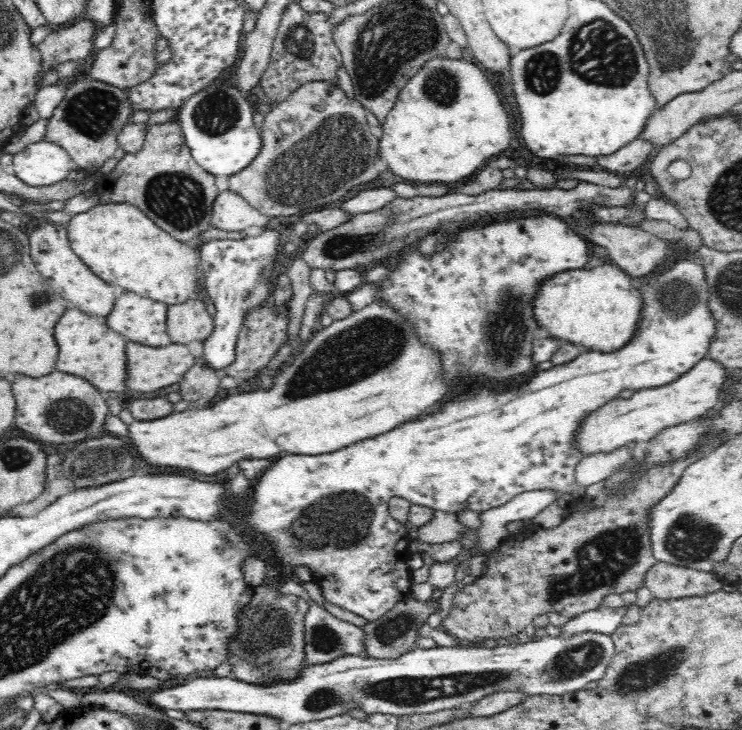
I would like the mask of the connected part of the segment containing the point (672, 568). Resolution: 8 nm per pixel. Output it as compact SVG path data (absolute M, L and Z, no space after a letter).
M657 561L646 571L644 580L644 586L650 590L652 598L660 600L712 594L722 589L723 584L724 581L714 572L694 570L662 561Z

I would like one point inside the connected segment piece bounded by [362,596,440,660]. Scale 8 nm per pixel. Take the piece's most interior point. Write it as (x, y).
(390, 636)

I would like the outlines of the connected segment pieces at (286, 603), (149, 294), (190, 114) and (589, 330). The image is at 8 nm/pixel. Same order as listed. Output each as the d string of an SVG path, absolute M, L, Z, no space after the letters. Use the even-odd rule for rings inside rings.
M263 580L253 585L252 596L239 612L237 634L228 641L232 676L252 684L290 680L303 668L304 616L308 602L294 594L280 593L279 581Z
M97 204L86 212L72 214L65 227L70 246L78 258L108 284L118 284L140 296L166 304L182 304L196 298L198 251L158 228L136 206Z
M212 84L193 94L177 110L179 123L190 153L206 172L232 177L244 170L260 154L262 137L254 123L254 114L246 95L235 85Z
M604 262L584 269L567 270L542 281L540 290L533 300L532 310L536 322L548 332L549 336L582 345L590 351L611 353L631 341L639 325L642 314L640 310L643 310L642 302L643 298L637 289L636 280L619 266Z

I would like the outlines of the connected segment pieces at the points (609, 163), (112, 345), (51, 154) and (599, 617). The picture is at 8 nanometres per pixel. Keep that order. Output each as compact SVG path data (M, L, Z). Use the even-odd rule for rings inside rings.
M640 137L629 142L624 148L616 150L614 154L596 157L598 169L609 173L626 173L637 170L653 155L658 148L654 143L640 140Z
M71 307L66 310L60 322L56 324L54 338L60 346L60 356L56 368L60 372L68 372L78 377L82 376L98 391L123 394L129 389L126 386L126 340L108 330L106 318L82 312Z
M42 140L13 155L15 176L28 186L50 186L66 180L74 167L67 150Z
M624 604L620 608L601 606L596 610L588 610L570 619L564 626L558 628L557 632L562 638L581 635L582 632L611 635L619 627L628 607Z

